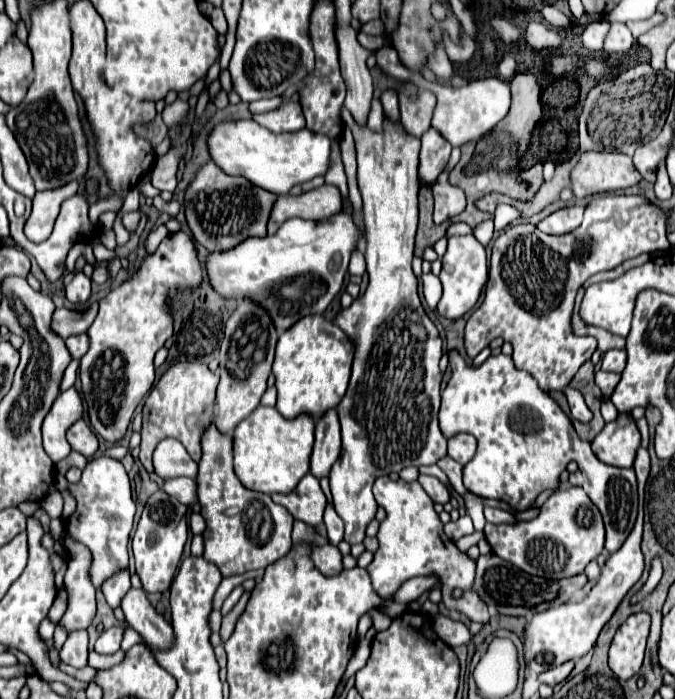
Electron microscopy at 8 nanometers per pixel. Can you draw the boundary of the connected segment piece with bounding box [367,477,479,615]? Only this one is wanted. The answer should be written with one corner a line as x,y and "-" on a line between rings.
379,477
373,485
373,495
375,501
387,511
387,517
381,521
377,531
379,549
373,553
373,561
367,565
367,573
373,581
373,589
381,597
391,597
403,581
417,575
421,577
435,575
441,583
441,595
445,607
449,611
459,611
467,615
467,607
475,607
479,595
467,591
461,599
453,599
451,591
455,587
469,589
473,585
475,561
467,553
459,551
453,541
447,539
447,535
443,533
443,523
433,509
433,501
419,485
419,481
407,483
403,479
391,481
389,477

